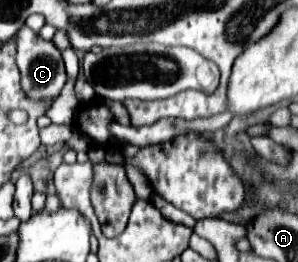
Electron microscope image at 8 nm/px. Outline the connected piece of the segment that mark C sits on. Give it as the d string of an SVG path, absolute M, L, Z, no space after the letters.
M22 26L16 34L16 66L22 74L22 88L32 98L56 98L62 86L66 84L66 72L60 50L52 42L42 40L28 26Z

